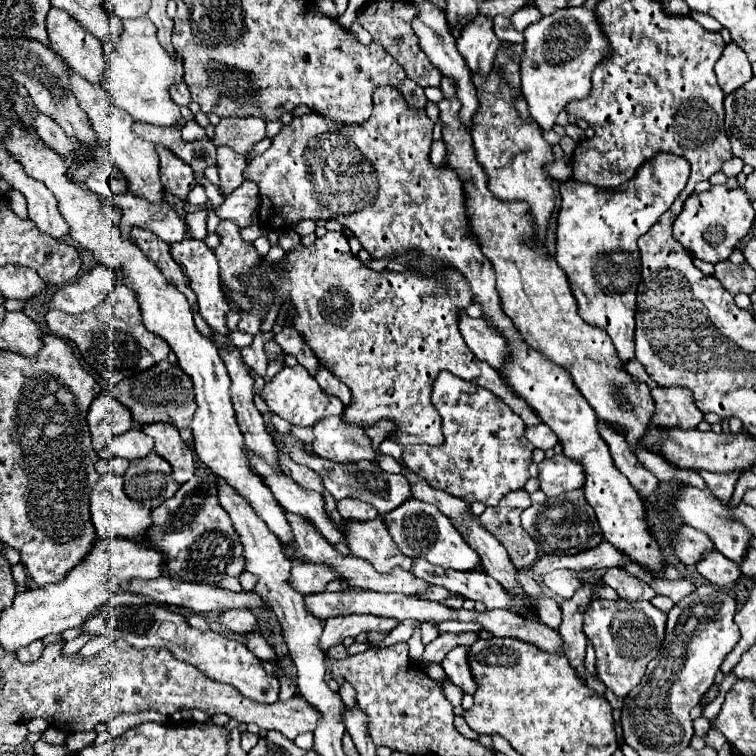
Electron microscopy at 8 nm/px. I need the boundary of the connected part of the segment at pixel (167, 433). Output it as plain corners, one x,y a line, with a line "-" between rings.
167,423
145,425
143,431
155,439
155,453
171,463
171,475
177,483
185,483
195,473
195,457
189,445
179,437
179,431

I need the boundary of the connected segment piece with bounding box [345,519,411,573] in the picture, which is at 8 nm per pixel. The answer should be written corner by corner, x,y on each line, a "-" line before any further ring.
381,519
355,521
347,531
347,541
351,553
359,559
369,561
377,571
387,573
395,565
411,569
411,559
403,557
395,543
389,539
387,529

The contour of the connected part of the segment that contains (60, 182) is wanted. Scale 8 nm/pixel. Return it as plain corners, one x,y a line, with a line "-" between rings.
23,123
15,125
11,129
11,135
9,135
9,141
5,143
5,147
23,165
27,175
31,175
37,181
43,181
55,193
55,197
59,201
59,211
61,211
63,219
67,221
67,225
71,227
71,233
69,233
71,239
77,241
79,245
87,247
99,263
111,267
113,271
117,271
117,267
119,267
119,271
123,271
125,283
137,293
145,327
149,331
153,331
155,335
163,337
171,345
171,349
177,355
179,367
183,367
183,371
193,379
197,411
195,411
191,427
193,427
193,435
195,435
193,449
199,455
199,459
215,475
223,477
243,499
247,499
247,503
251,503
251,509
259,515
259,519
263,519
263,523
269,527
269,531
275,533
283,545
293,547
293,531
291,531
291,525
285,517
285,509
271,495
271,489
263,483
263,479
259,479
259,475
255,475
255,471
251,471
251,465
247,463
247,449
243,445
243,433
239,431
235,411
231,407
231,379
227,375
227,367
223,367
223,359
221,359
213,339
203,337
197,331
187,299
175,287
171,287
165,281
165,277
141,253
141,249
135,243
125,243
121,239
119,229
111,229
107,225
105,211
101,209
97,195
91,191
83,191
79,185
71,183
69,177
65,175
65,169
67,169
65,161
55,151
51,151
49,147
37,143
27,133
27,127

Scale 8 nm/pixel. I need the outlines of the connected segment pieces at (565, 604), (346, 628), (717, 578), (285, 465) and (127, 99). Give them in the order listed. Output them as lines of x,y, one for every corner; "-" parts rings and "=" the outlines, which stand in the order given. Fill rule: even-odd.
587,581
583,583
583,587
579,587
579,591
571,599
561,601
563,623
559,627
559,635
567,645
565,657
569,659
569,663
577,669
577,673
585,679
585,683
591,689
595,689
599,695
605,695
605,685
597,677
589,675
583,667
585,645
587,645
587,637
583,635
583,611
591,603
591,595
593,595
593,583
=
343,615
331,617
323,625
323,633
319,637
319,649
327,651
333,645
339,645
345,637
357,637
363,631
391,631
397,625
395,619
375,617
375,615
=
711,549
703,559
699,559
695,567
703,577
707,577
711,583
721,587
731,587
741,575
739,565
731,563
731,559
727,559
725,555
719,555
719,551
715,549
=
279,453
279,467
281,471
291,477
295,483
299,483
301,487
307,487
311,491
319,491
323,493
325,487
323,487
323,479
319,479
319,475
315,471
311,471
309,467
305,465
297,465
297,463
291,463
291,459
283,453
=
127,19
123,21
123,33
117,41
105,43
105,73
103,73
103,89
111,95
115,107
125,109
133,119
147,121
151,125
161,127
177,127
181,121
179,113
169,111
177,107
169,95
169,87
173,83
183,81
183,61
179,53
171,57
159,43
155,25
151,19

